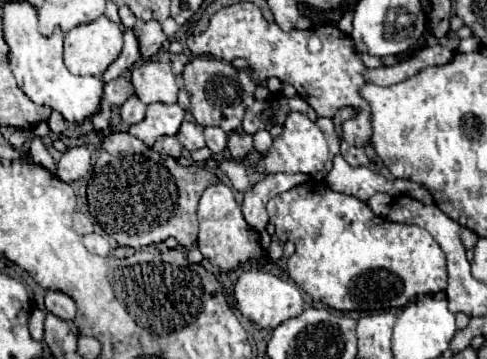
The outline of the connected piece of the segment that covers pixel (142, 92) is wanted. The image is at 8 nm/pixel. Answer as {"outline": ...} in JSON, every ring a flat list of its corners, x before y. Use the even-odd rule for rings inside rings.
{"outline":[[145,61,131,69,135,95,143,103,177,103,179,87,171,67,161,61]]}

